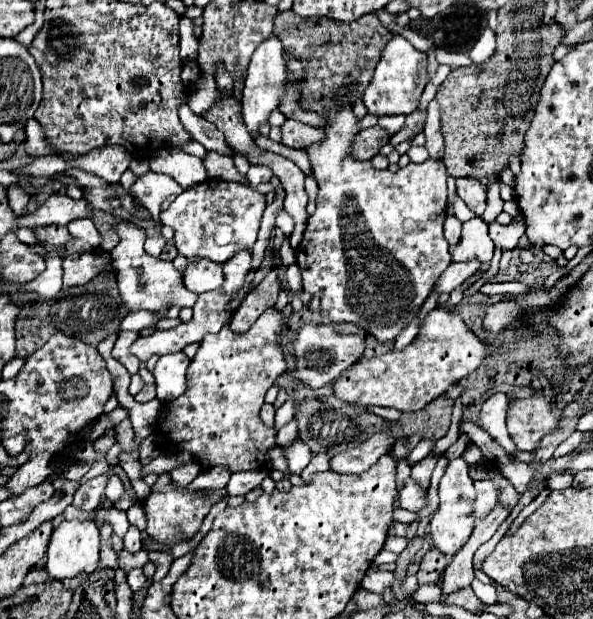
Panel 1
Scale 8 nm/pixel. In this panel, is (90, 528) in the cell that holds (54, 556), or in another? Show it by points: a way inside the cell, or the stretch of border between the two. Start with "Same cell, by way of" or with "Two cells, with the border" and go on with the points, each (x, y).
Same cell, by way of (55, 548)

